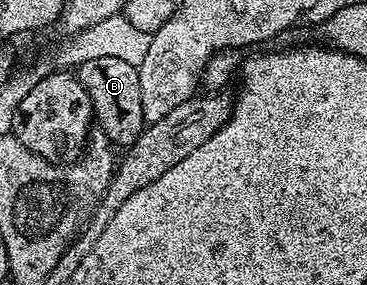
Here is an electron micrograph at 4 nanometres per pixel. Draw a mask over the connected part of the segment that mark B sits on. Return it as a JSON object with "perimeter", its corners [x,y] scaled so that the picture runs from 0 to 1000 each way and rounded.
{"perimeter":[[[267,196],[267,211],[234,211],[213,235],[213,270],[251,354],[259,425],[270,453],[289,460],[319,516],[346,519],[376,491],[398,439],[387,393],[387,305],[376,295],[376,235],[322,211],[322,196]]]}

